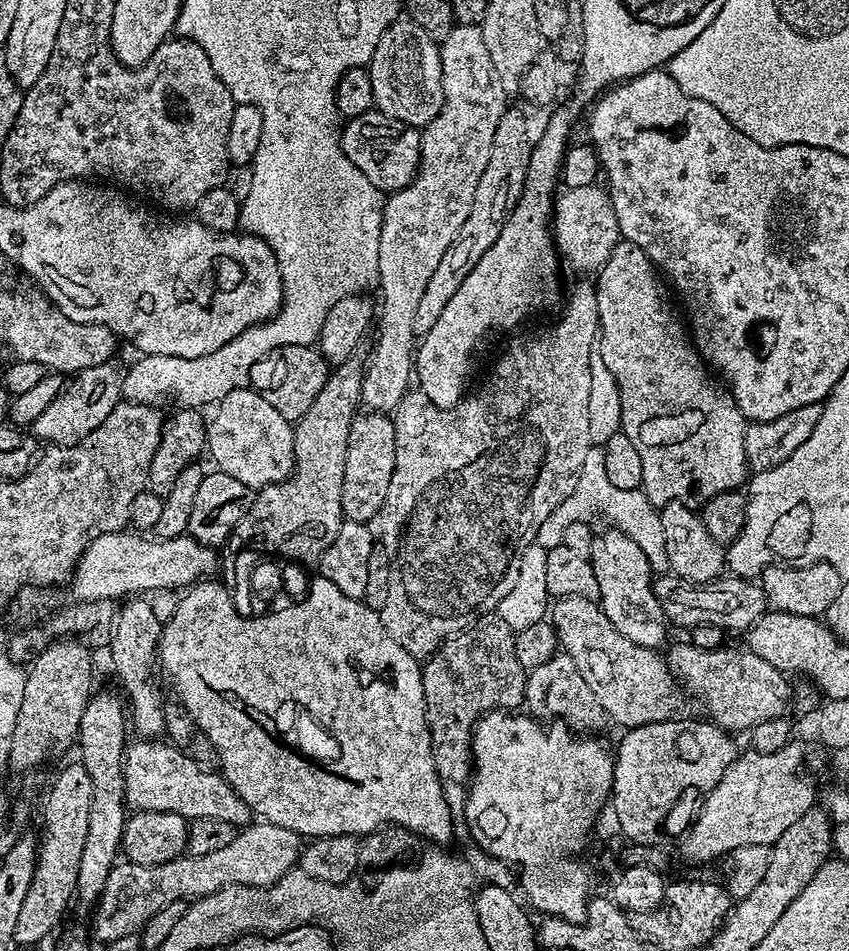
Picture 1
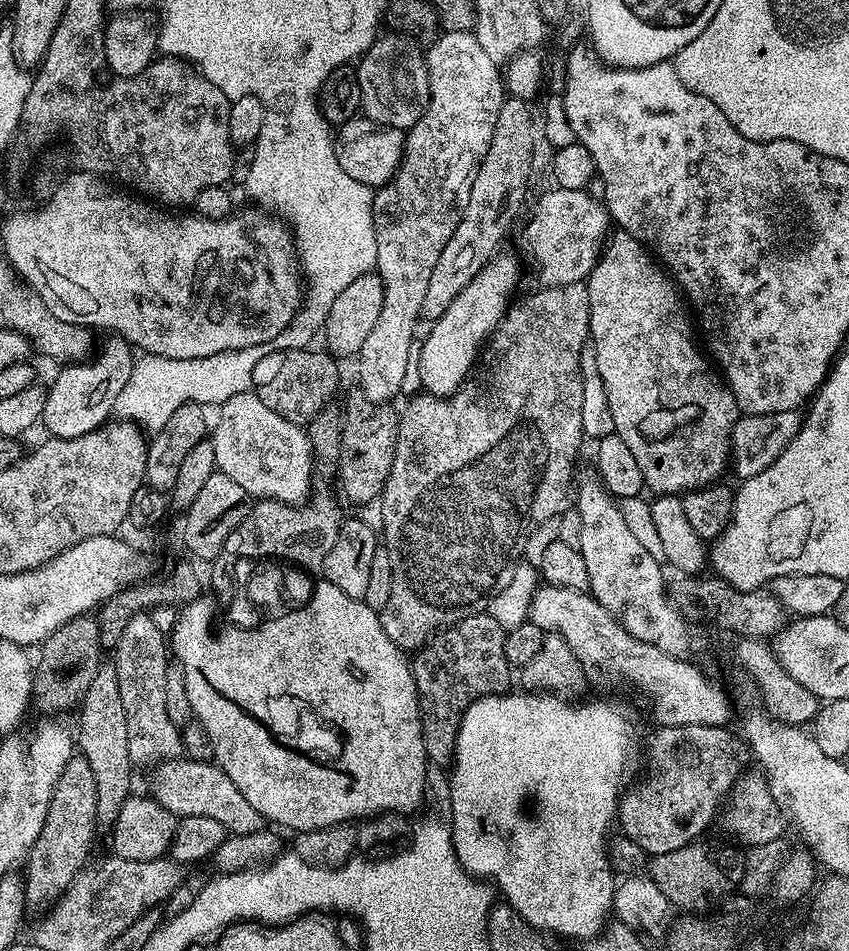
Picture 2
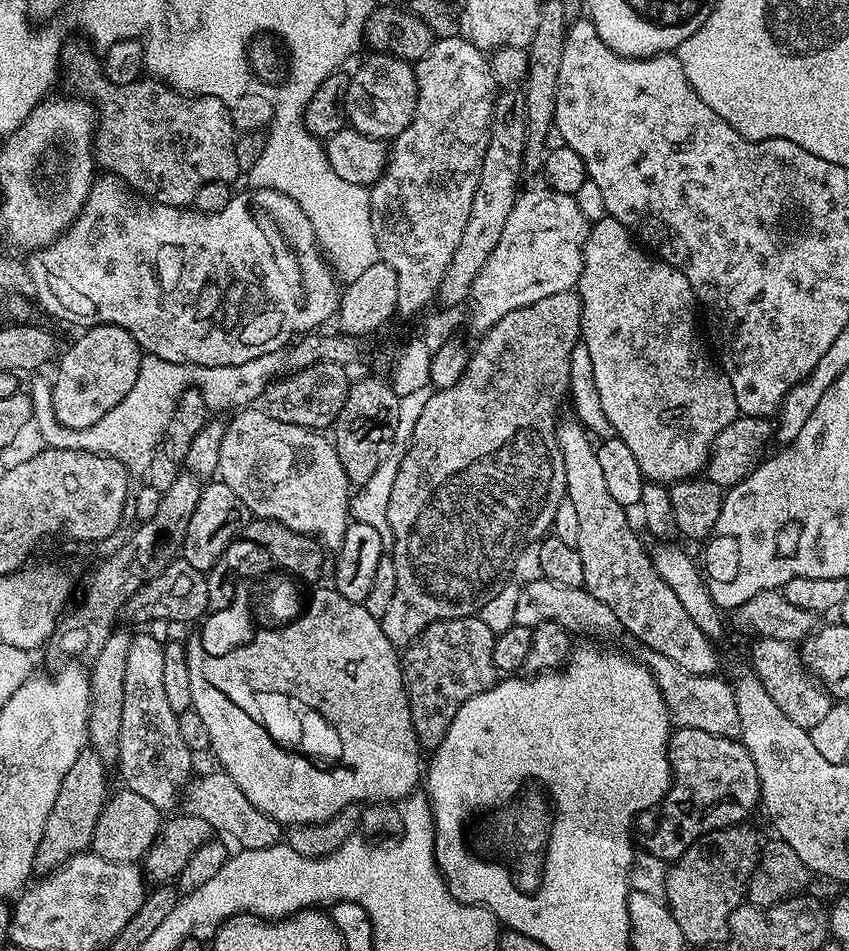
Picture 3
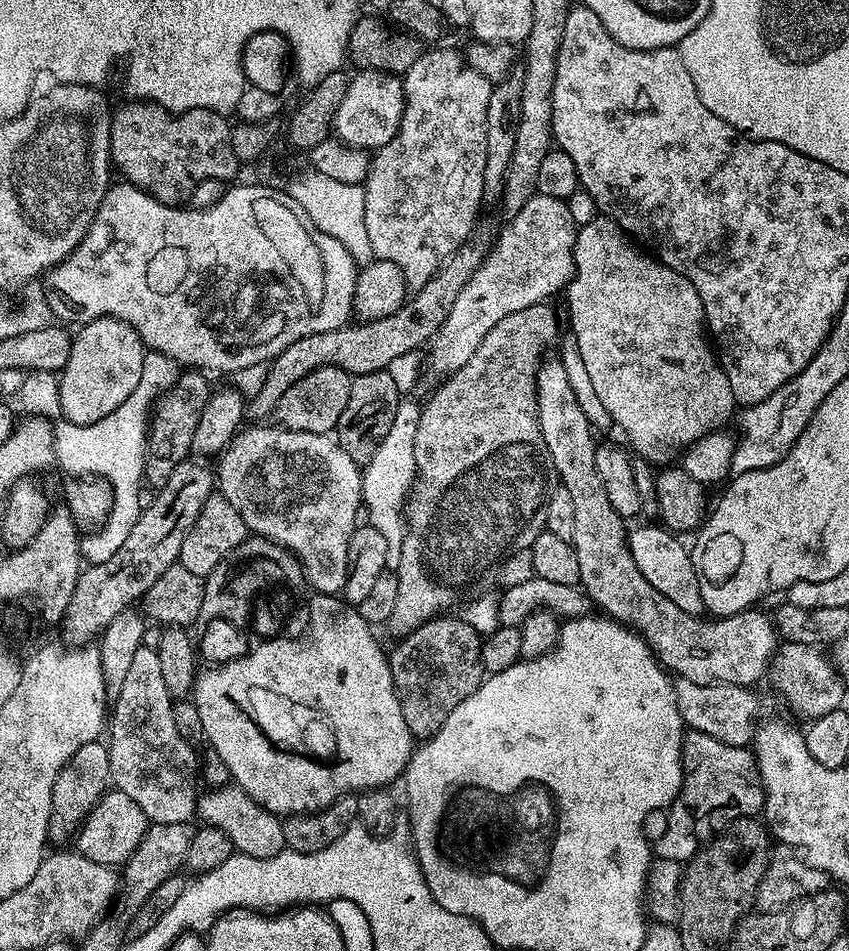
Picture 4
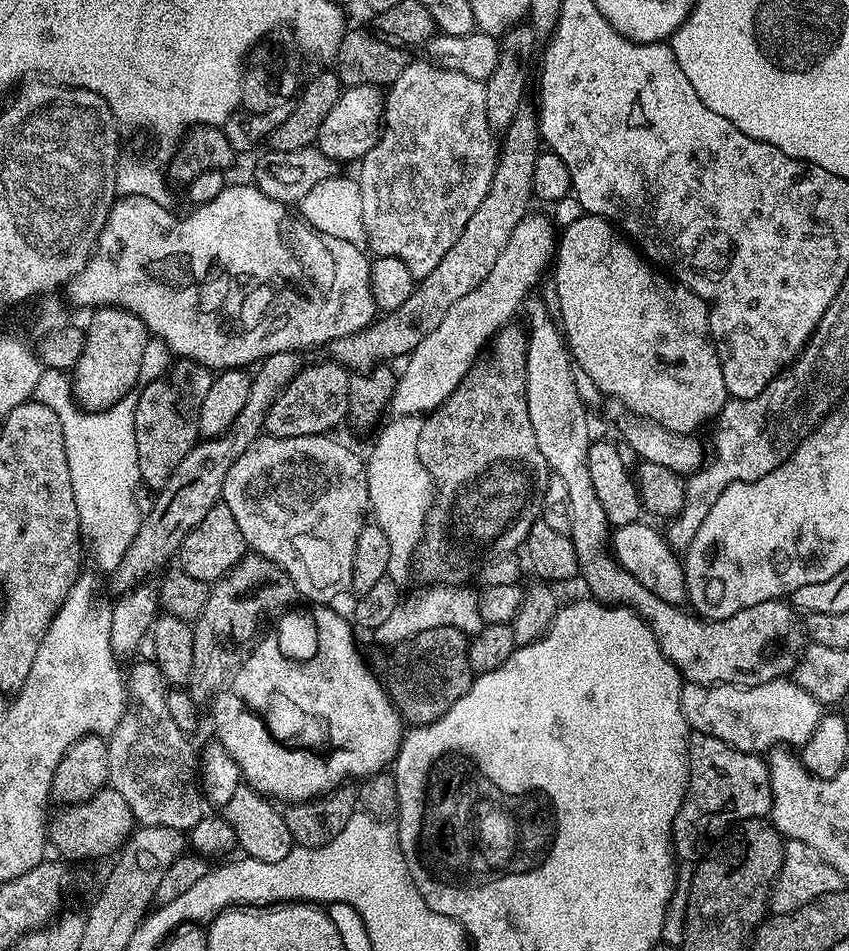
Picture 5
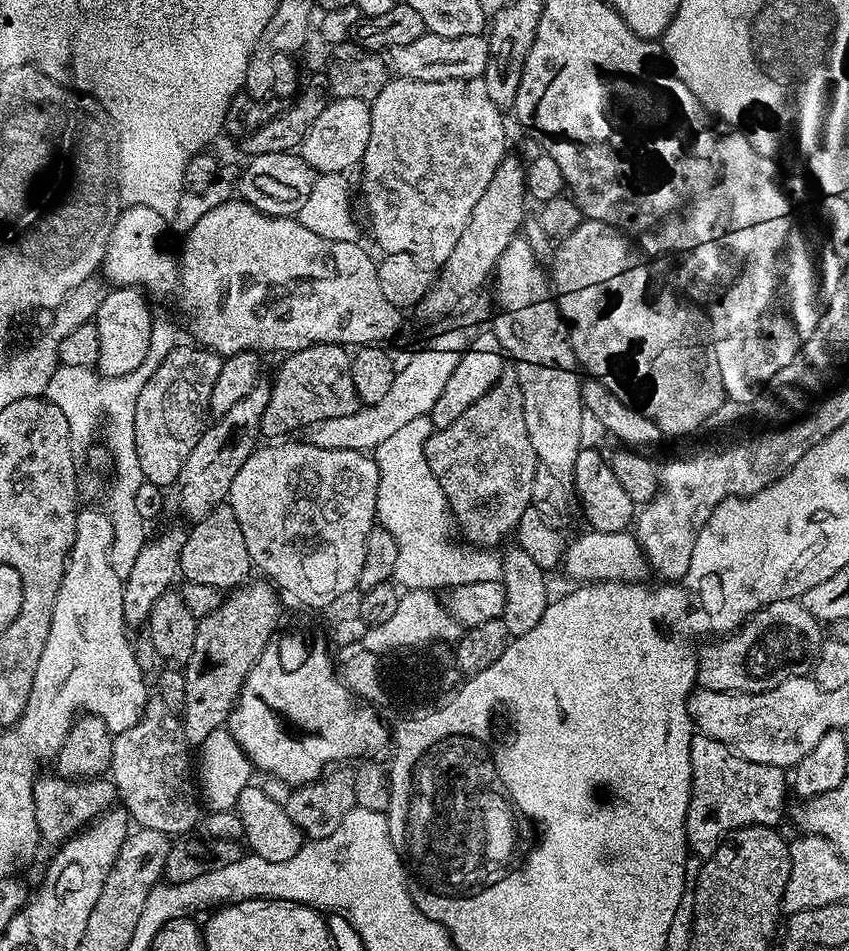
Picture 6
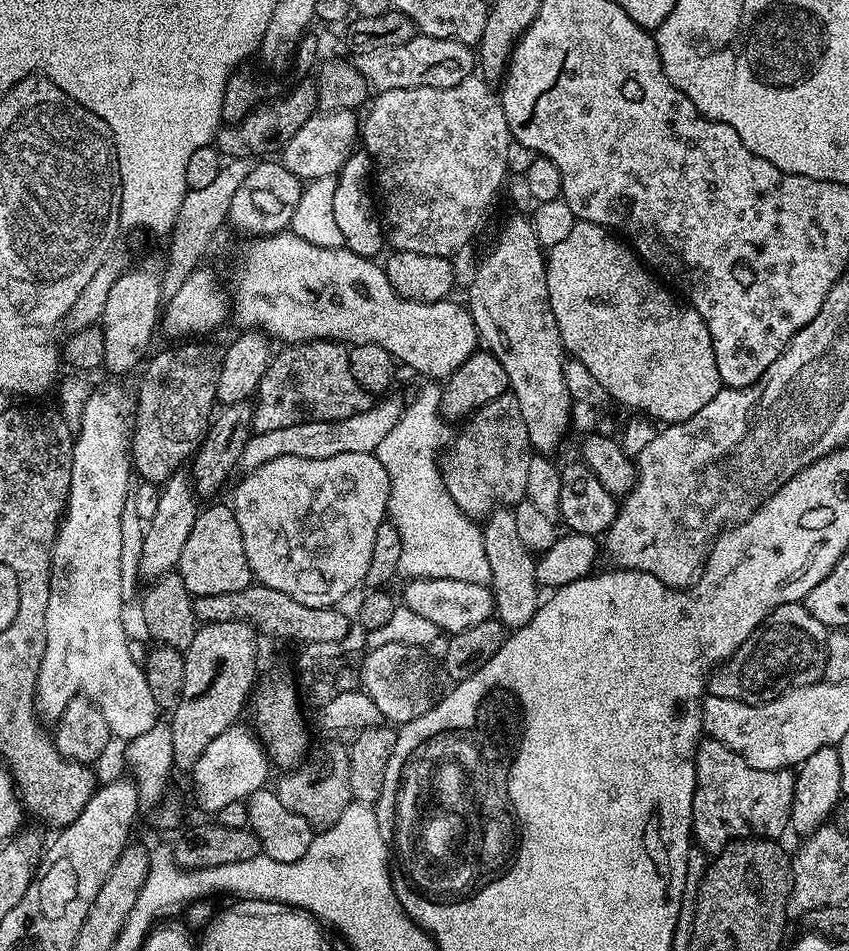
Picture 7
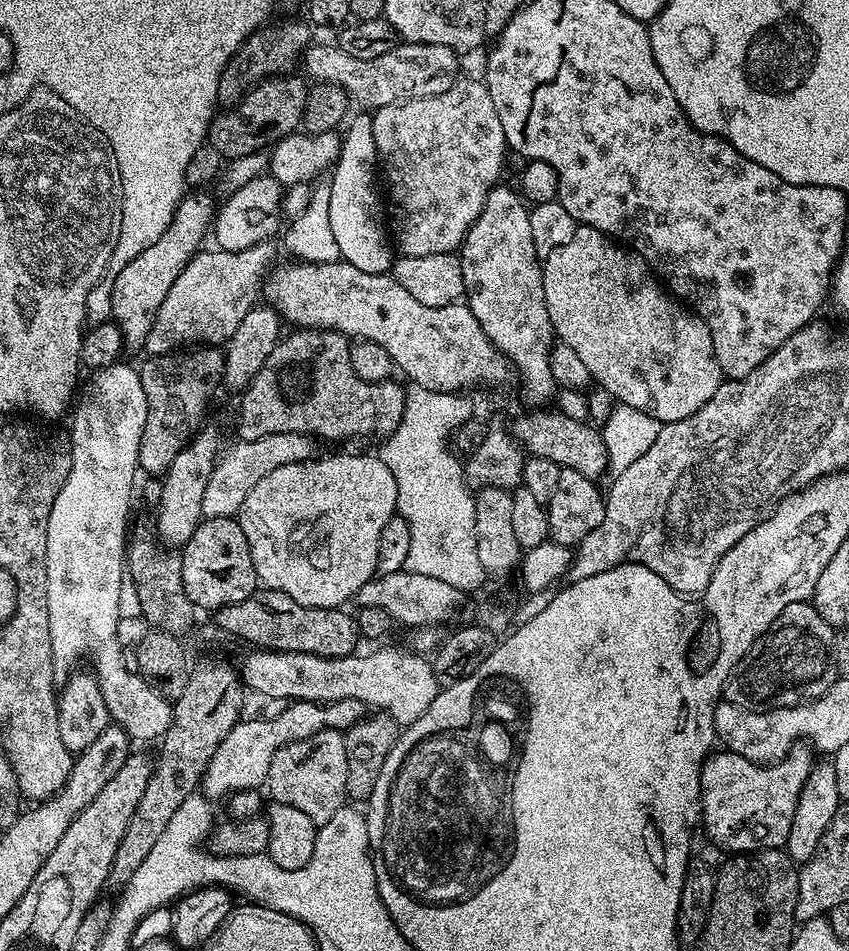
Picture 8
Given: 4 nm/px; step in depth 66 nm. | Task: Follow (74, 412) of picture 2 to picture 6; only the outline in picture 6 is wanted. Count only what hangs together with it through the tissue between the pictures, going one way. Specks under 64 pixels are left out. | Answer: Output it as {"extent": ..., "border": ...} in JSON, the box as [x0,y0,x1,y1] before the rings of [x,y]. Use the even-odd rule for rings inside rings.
{"extent":[94,287,153,378],"border":[[[113,287],[105,291],[94,323],[98,330],[98,358],[95,367],[99,375],[113,378],[131,377],[149,349],[153,309],[148,309],[149,297],[139,287]]]}

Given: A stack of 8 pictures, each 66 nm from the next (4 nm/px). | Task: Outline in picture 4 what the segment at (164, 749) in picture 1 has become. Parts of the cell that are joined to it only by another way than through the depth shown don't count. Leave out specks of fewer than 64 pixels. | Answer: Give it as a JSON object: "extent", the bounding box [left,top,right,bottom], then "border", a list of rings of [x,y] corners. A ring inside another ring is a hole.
{"extent":[196,786,285,858],"border":[[[235,786],[217,787],[205,791],[196,801],[196,810],[207,827],[217,828],[230,834],[233,849],[241,856],[250,858],[274,858],[279,852],[285,851],[284,835],[282,834],[281,817],[266,810],[250,794]]]}

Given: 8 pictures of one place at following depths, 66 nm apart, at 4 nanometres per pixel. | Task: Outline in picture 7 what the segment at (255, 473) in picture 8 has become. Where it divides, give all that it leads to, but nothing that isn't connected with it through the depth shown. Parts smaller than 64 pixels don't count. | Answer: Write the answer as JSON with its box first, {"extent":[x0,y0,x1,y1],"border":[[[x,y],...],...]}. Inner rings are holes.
{"extent":[239,395,405,470],"border":[[[389,395],[380,398],[365,412],[354,414],[345,420],[319,420],[318,422],[302,422],[298,426],[282,426],[282,430],[266,430],[256,432],[246,442],[240,455],[239,467],[244,470],[261,468],[266,462],[283,456],[294,458],[334,458],[334,454],[362,454],[375,453],[382,438],[400,420],[405,409],[405,401]],[[388,399],[389,400],[384,400]]]}

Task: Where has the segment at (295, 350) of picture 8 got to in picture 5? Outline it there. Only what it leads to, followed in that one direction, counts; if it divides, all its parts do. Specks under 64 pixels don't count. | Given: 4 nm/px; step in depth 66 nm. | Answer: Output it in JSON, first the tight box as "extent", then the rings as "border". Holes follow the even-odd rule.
{"extent":[264,364,349,438],"border":[[[312,364],[301,367],[292,381],[278,394],[274,406],[266,414],[264,432],[278,438],[298,438],[299,436],[323,436],[331,433],[335,424],[340,424],[348,416],[349,369],[343,364]]]}

